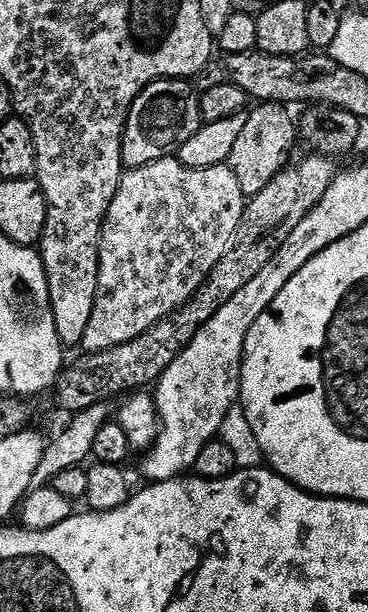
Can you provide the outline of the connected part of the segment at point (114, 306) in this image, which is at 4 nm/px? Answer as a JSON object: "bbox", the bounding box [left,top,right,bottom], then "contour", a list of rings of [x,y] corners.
{"bbox":[82,157,245,352],"contour":[[[178,157],[162,158],[148,166],[136,166],[128,169],[120,180],[116,195],[109,204],[99,235],[99,287],[97,300],[93,308],[93,316],[89,316],[89,328],[85,328],[82,349],[87,352],[108,350],[114,346],[125,344],[129,340],[137,340],[149,328],[153,328],[163,318],[169,318],[179,307],[186,304],[198,290],[203,287],[203,281],[210,276],[213,268],[223,259],[225,252],[235,241],[235,233],[243,219],[245,195],[241,192],[241,184],[237,184],[237,176],[231,171],[230,165],[214,166],[213,168],[189,168]]]}

